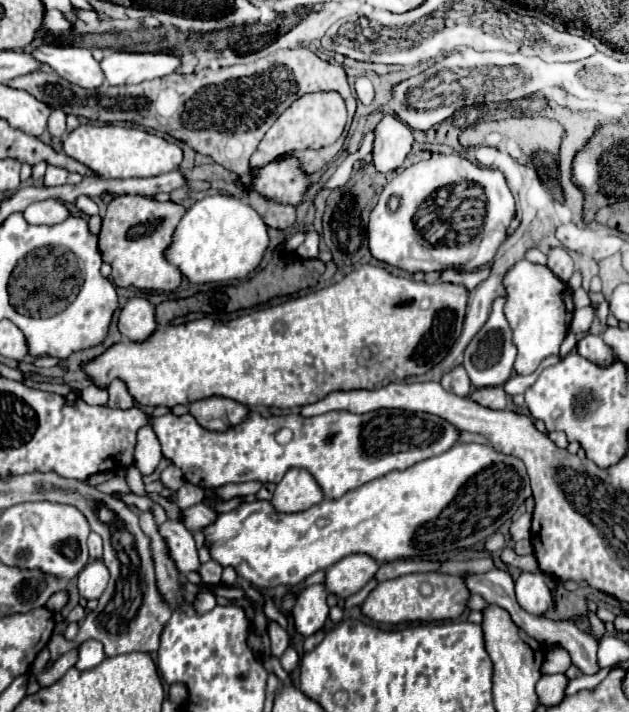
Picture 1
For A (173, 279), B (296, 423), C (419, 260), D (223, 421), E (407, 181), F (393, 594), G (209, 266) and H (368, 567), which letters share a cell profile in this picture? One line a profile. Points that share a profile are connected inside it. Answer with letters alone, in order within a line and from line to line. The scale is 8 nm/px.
A
B
C E
D
F
G
H

